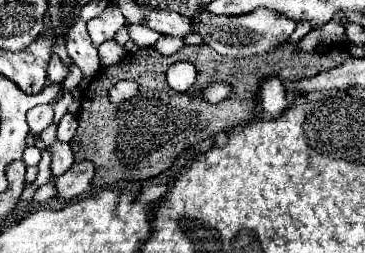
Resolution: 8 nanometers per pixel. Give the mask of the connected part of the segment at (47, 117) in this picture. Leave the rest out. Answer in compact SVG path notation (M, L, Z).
M51 104L35 106L27 112L27 124L29 124L31 132L35 132L35 134L43 132L51 122L53 122L53 106Z

